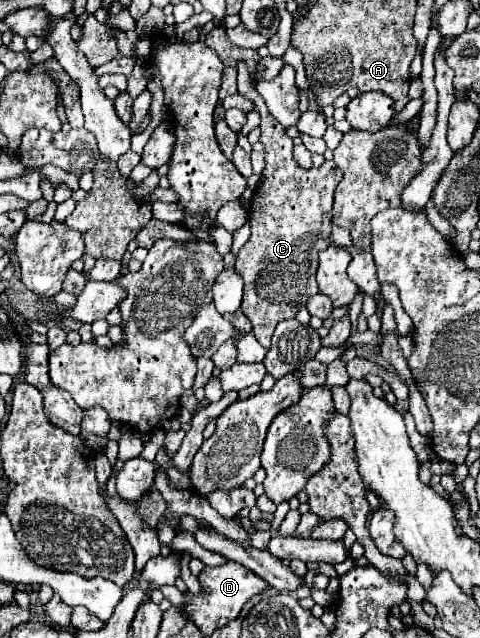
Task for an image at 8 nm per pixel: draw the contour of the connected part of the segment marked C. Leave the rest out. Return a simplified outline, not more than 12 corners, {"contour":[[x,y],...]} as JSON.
{"contour":[[249,71],[265,181],[237,253],[241,311],[269,349],[279,321],[317,295],[331,243],[333,161],[299,169]]}

